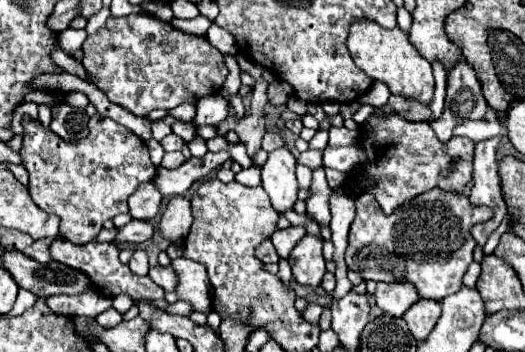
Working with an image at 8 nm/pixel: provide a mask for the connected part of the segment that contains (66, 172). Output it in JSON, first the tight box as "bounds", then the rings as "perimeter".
{"bounds":[19,113,157,245],"perimeter":[[[99,113],[89,119],[89,135],[79,141],[63,141],[57,133],[43,127],[41,121],[23,119],[23,147],[19,155],[23,167],[29,171],[29,195],[43,211],[61,217],[61,237],[77,245],[93,241],[107,219],[127,213],[127,199],[131,193],[135,193],[143,181],[153,181],[157,173],[157,167],[149,159],[147,145],[133,135],[133,131]]]}

